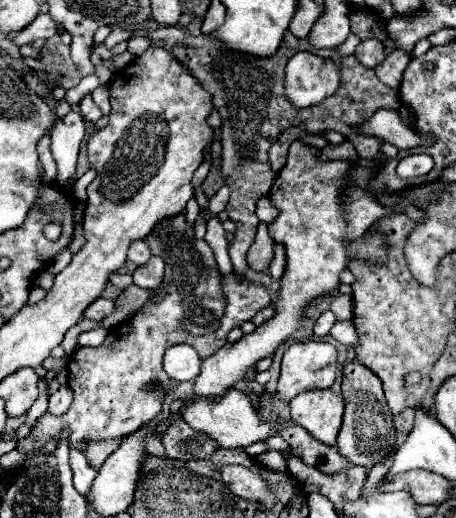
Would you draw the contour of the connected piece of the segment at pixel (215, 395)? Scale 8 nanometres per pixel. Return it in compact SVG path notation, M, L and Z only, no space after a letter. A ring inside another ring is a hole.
M294 140L290 144L290 152L286 158L286 166L278 172L268 198L270 202L276 206L278 216L274 218L274 222L268 224L268 232L272 236L274 242L280 242L286 250L286 270L284 276L280 280L280 288L278 288L278 296L274 302L274 316L270 320L266 320L262 326L258 326L252 334L244 334L238 342L234 344L224 344L218 352L214 352L210 358L202 360L202 370L194 380L194 392L190 396L190 400L198 400L198 398L206 398L206 400L218 400L224 394L230 392L230 388L234 388L234 384L238 384L242 378L246 378L248 372L254 370L256 362L262 358L268 358L276 352L276 348L290 338L300 326L302 326L302 318L306 308L316 302L318 298L324 298L326 294L332 294L338 284L340 284L340 272L348 268L350 260L358 258L364 262L372 262L372 264L384 264L388 258L388 244L386 244L386 236L380 232L368 232L362 238L356 240L346 240L346 204L348 204L348 196L346 190L350 188L350 180L352 180L352 168L354 164L344 162L344 160L322 160L318 152L312 152L312 148L308 144L304 144L302 140Z

